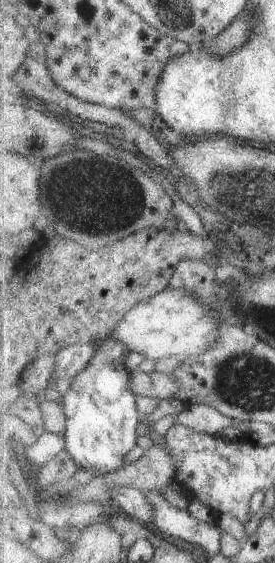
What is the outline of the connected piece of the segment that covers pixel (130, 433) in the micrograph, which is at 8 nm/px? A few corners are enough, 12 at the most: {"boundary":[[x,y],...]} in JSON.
{"boundary":[[105,337],[63,394],[66,451],[114,474],[142,415],[123,359]]}

